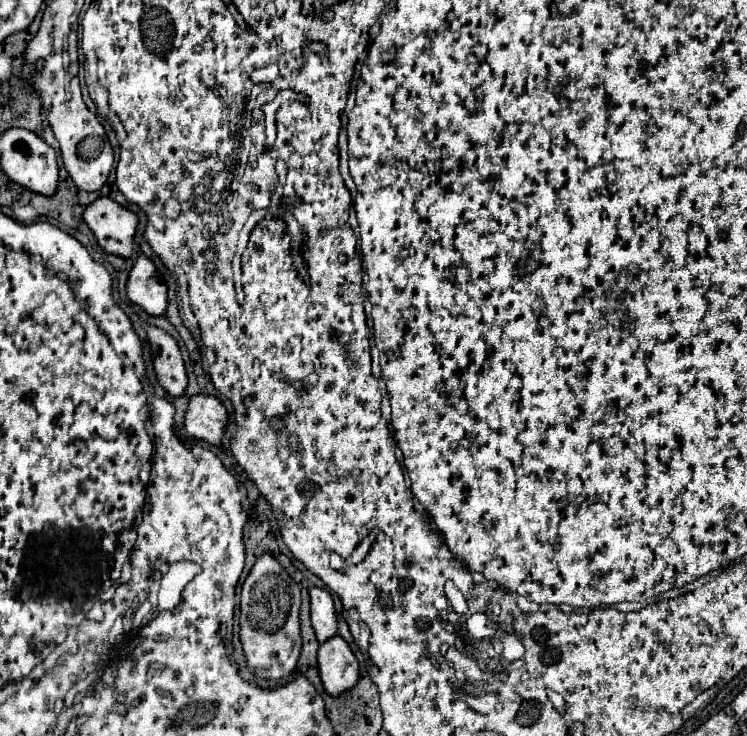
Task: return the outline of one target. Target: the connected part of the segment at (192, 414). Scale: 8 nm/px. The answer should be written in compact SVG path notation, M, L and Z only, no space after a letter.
M199 393L189 399L183 425L191 437L219 445L227 425L227 411L217 397Z

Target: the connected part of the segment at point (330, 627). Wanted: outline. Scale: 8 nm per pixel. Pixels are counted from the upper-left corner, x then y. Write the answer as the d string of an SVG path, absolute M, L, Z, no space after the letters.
M309 587L309 599L311 599L311 627L315 631L317 641L323 643L327 641L327 637L333 637L337 633L333 599L327 591L319 587Z

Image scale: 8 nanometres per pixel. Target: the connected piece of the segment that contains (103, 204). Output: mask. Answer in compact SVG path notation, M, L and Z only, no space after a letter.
M99 197L83 211L83 221L95 233L97 243L103 251L131 257L133 235L137 227L137 215L121 207L109 197Z

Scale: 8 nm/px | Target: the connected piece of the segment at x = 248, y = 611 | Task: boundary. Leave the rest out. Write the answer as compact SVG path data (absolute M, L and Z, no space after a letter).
M261 555L241 587L239 615L239 641L243 647L247 669L257 679L279 681L295 669L301 651L299 605L301 595L297 583L271 555Z

